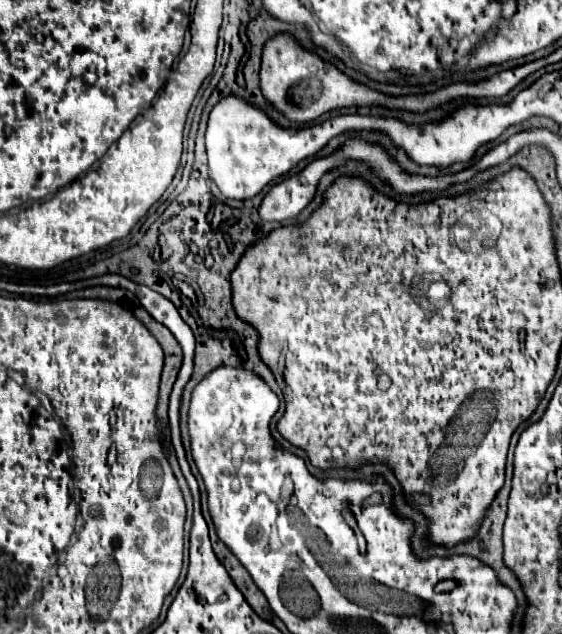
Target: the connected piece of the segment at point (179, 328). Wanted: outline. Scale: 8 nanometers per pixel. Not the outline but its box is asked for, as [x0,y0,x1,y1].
[141,287,195,481]

